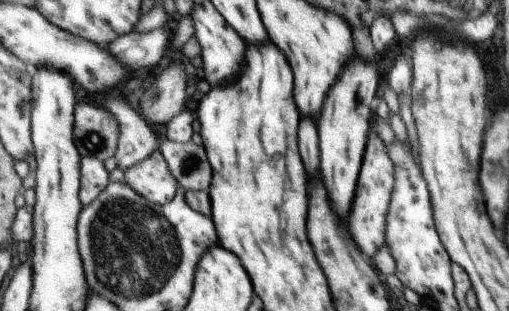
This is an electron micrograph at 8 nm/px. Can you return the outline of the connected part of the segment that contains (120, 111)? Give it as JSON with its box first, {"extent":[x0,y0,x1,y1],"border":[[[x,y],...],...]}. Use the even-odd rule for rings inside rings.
{"extent":[105,99,161,172],"border":[[[108,99],[105,108],[121,124],[121,140],[115,156],[117,168],[126,172],[161,149],[156,133],[142,117],[138,107],[130,107],[124,99]]]}

